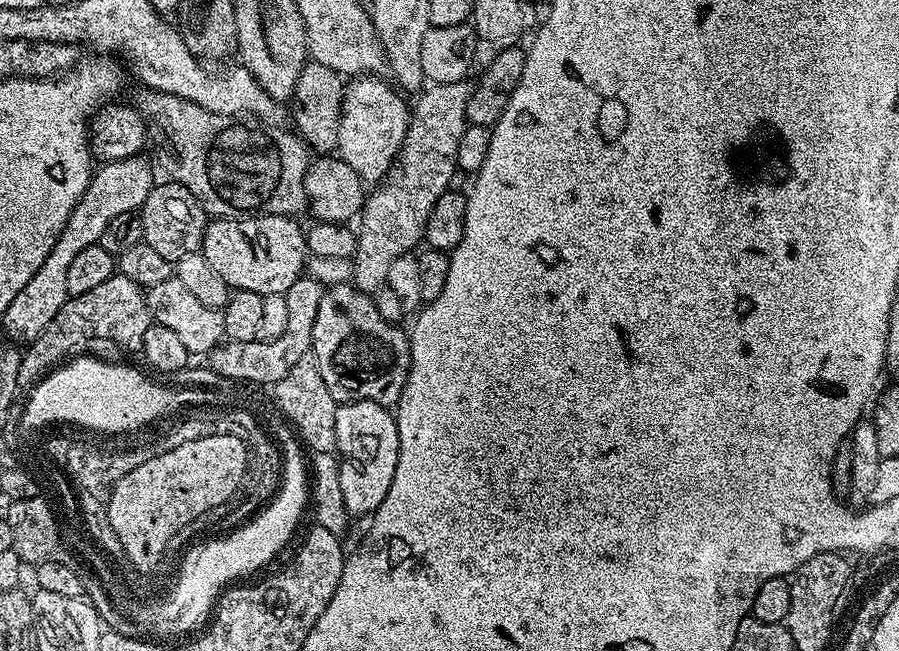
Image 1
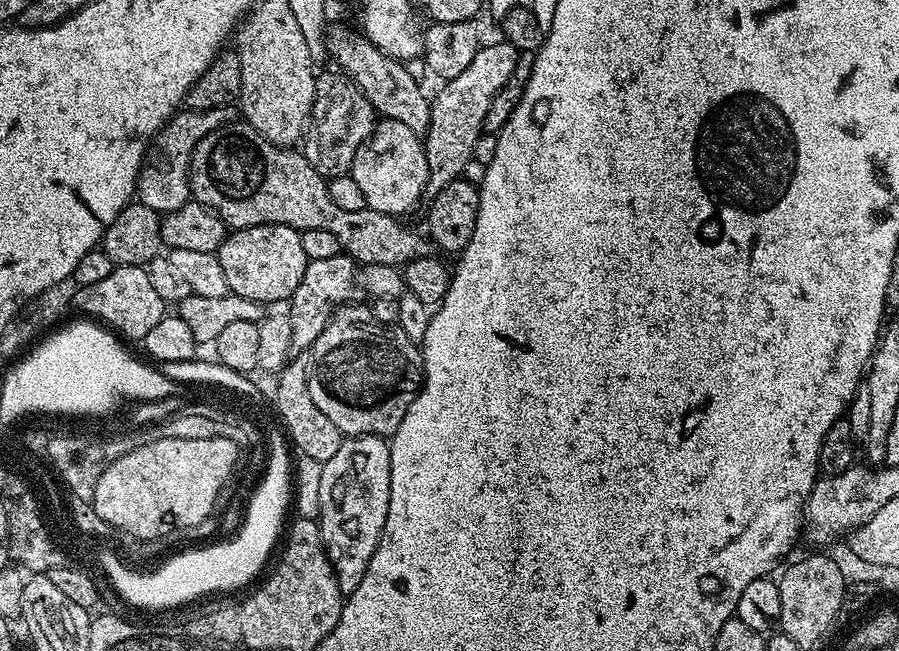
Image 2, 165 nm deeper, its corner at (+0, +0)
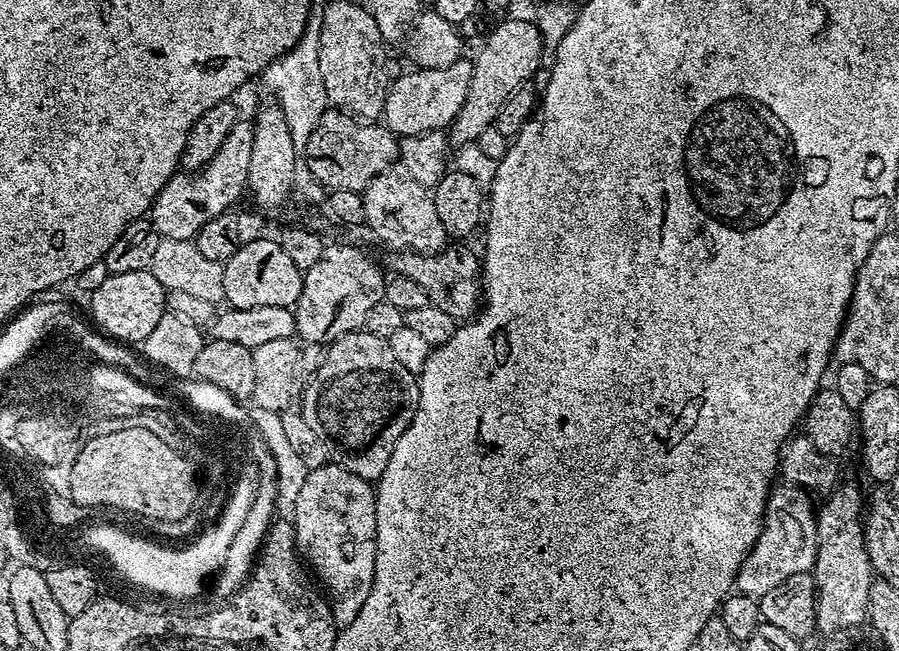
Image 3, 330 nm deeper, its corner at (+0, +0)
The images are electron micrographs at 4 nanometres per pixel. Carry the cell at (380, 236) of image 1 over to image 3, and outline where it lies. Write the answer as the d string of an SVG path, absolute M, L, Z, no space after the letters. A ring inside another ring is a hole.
M531 19L504 20L484 40L480 54L474 58L473 81L470 82L469 96L450 125L451 143L463 146L479 141L482 130L495 125L509 94L521 84L531 81L532 75L544 60L546 45L539 26Z

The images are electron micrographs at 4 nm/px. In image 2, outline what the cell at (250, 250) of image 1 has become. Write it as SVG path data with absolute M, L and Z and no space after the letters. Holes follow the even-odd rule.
M259 224L229 231L218 255L229 293L247 300L257 300L265 306L279 305L276 304L279 300L291 301L309 262L306 250L302 250L300 233L281 224Z

